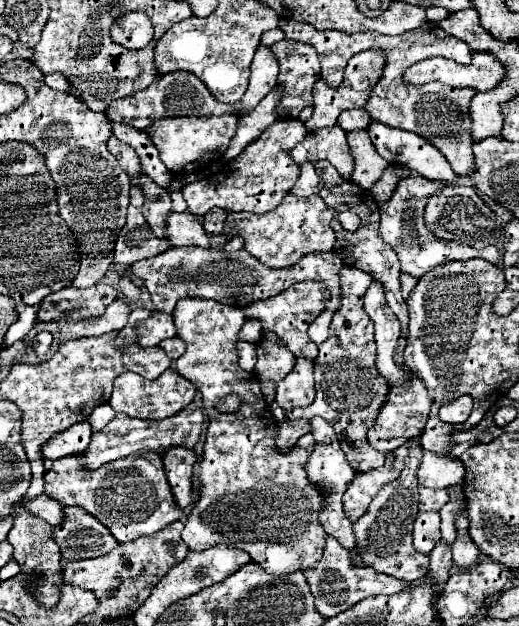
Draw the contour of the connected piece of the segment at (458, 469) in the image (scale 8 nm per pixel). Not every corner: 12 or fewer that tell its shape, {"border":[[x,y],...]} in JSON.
{"border":[[423,449],[423,487],[445,489],[463,483],[461,459]]}

